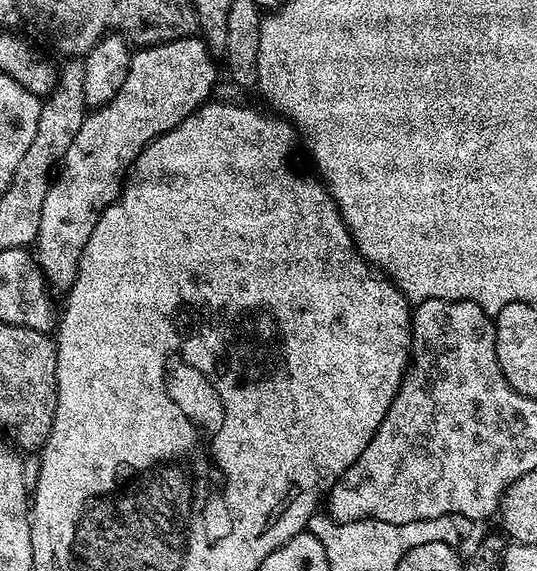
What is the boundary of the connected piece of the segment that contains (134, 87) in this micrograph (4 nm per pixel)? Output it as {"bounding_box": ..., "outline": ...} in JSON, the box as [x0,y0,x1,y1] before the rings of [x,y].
{"bounding_box":[34,35,216,290],"outline":[[[196,35],[174,39],[161,45],[137,48],[132,53],[132,62],[126,71],[126,83],[118,87],[114,99],[93,108],[85,116],[82,127],[78,127],[78,135],[74,135],[74,143],[66,147],[66,155],[60,160],[53,179],[48,184],[46,203],[42,203],[42,219],[38,223],[38,235],[34,242],[34,256],[53,290],[71,289],[78,271],[80,252],[82,247],[86,247],[86,239],[90,239],[90,231],[94,231],[105,207],[119,197],[122,174],[131,170],[132,163],[140,156],[140,152],[156,137],[161,137],[163,133],[182,123],[182,119],[186,119],[213,96],[216,65],[211,56],[213,54],[208,46]]]}

